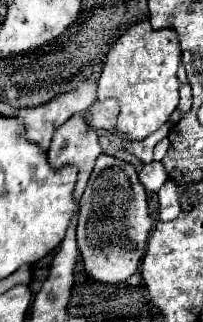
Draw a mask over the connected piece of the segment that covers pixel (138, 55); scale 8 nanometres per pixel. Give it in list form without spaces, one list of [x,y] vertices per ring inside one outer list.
[[[148,17],[130,25],[110,47],[98,81],[98,97],[116,97],[120,101],[118,129],[130,139],[140,141],[162,127],[178,107],[178,71],[180,43],[172,29],[152,29]]]

